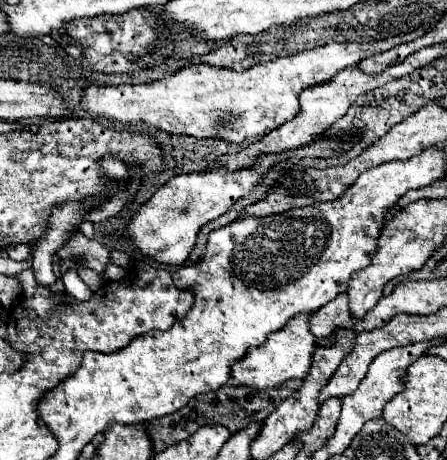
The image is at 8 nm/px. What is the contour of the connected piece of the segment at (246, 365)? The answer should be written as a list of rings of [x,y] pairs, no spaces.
[[[300,313],[292,317],[280,331],[268,335],[266,343],[260,347],[252,347],[246,357],[240,363],[232,365],[232,379],[236,385],[248,385],[256,389],[268,389],[282,385],[288,379],[304,379],[310,365],[312,365],[312,353],[318,343],[318,339],[312,335],[308,327],[308,313]]]

